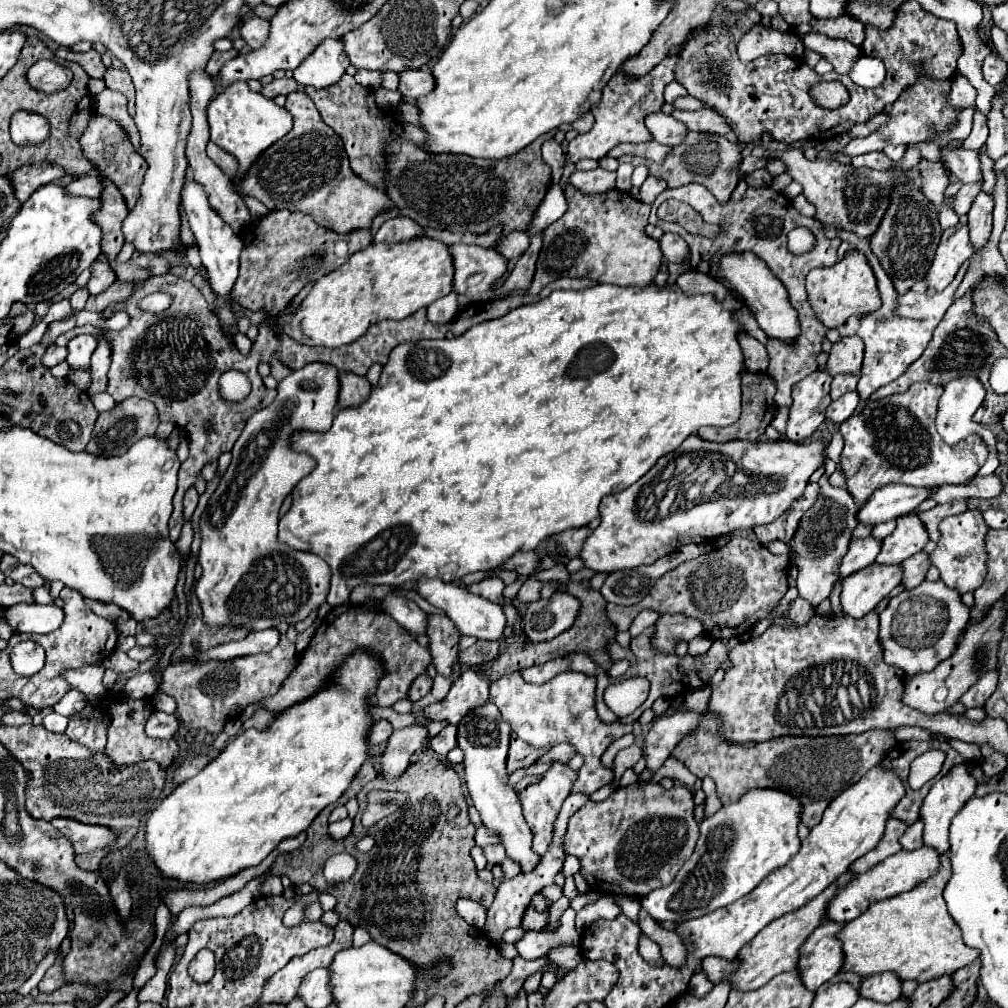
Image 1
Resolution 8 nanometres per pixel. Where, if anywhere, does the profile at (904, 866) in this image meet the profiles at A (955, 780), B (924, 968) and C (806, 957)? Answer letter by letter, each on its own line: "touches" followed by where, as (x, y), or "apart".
A: touches (932, 847)
B: touches (897, 894)
C: touches (835, 921)

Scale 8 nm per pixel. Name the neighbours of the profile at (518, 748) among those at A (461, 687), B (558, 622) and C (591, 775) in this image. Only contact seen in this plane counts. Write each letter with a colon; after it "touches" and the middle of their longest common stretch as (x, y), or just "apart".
A: apart
B: apart
C: touches (525, 741)

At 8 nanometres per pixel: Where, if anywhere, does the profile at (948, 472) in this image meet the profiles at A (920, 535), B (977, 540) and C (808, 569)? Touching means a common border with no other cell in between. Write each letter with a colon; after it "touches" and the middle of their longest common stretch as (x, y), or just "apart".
A: apart
B: apart
C: touches (852, 497)

